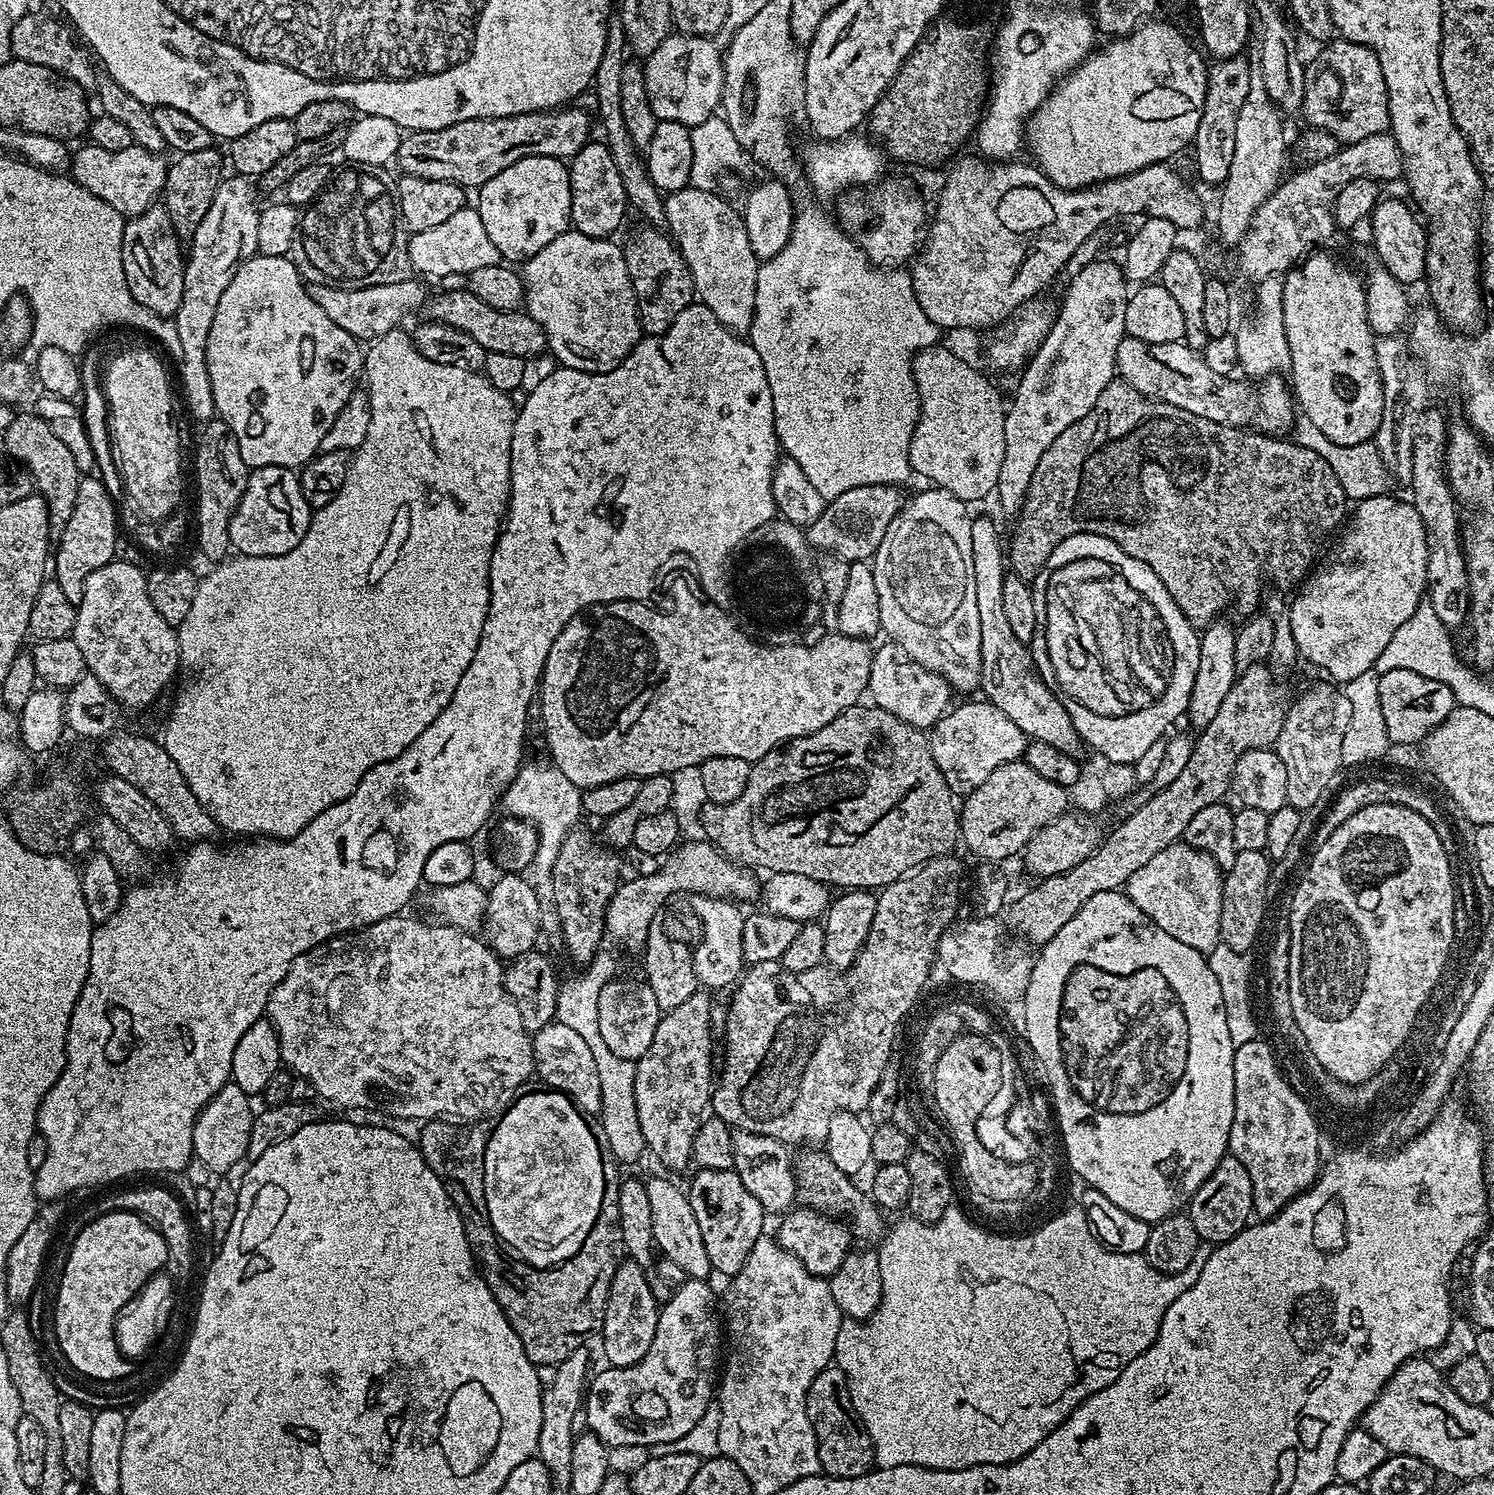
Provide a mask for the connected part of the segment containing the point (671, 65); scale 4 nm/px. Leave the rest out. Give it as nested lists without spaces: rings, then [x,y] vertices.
[[[673,34],[666,37],[643,65],[648,102],[657,121],[669,120],[693,126],[717,115],[726,91],[724,57],[726,44],[710,36]]]

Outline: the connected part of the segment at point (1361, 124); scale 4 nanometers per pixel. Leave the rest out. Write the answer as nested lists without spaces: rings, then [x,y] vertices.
[[[1343,38],[1331,41],[1304,70],[1304,97],[1300,112],[1313,129],[1329,132],[1341,145],[1357,144],[1362,138],[1388,132],[1388,95],[1382,66],[1374,54],[1361,44]]]

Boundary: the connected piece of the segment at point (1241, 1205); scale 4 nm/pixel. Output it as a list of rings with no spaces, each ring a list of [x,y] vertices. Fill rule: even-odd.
[[[1225,1154],[1218,1162],[1214,1174],[1210,1174],[1210,1178],[1206,1178],[1202,1186],[1198,1186],[1198,1190],[1188,1201],[1186,1214],[1190,1222],[1194,1222],[1194,1230],[1198,1230],[1201,1241],[1208,1246],[1224,1244],[1248,1227],[1254,1213],[1250,1174],[1246,1174],[1246,1166],[1242,1166],[1238,1158]]]

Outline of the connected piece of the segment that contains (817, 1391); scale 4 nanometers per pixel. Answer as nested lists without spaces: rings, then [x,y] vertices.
[[[826,1367],[818,1374],[818,1378],[814,1378],[814,1382],[810,1382],[806,1410],[814,1426],[823,1475],[858,1478],[873,1471],[876,1464],[874,1442],[852,1408],[852,1393],[848,1391],[848,1379],[841,1368]]]

